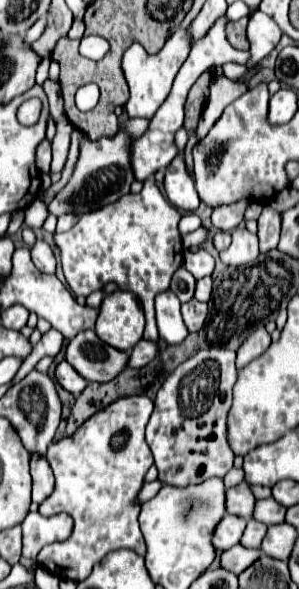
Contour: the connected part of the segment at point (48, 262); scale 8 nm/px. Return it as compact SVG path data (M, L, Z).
M37 241L35 247L31 249L31 257L33 257L33 263L39 271L43 273L49 273L49 275L55 275L55 267L57 267L57 259L51 251L51 247L45 243L45 241Z

